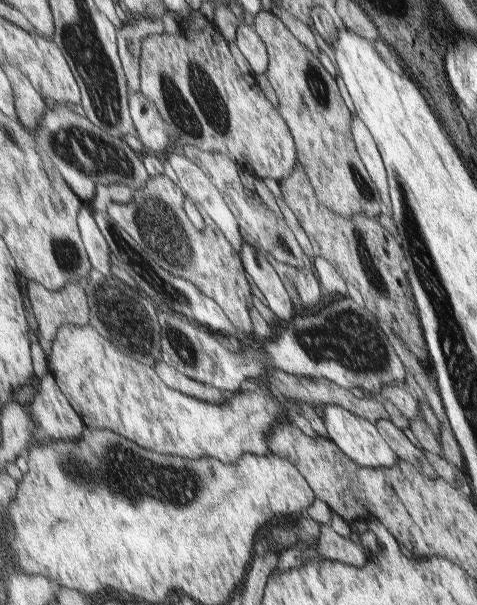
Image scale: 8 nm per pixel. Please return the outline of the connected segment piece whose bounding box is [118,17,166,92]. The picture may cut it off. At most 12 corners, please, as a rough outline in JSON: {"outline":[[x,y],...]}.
{"outline":[[141,17],[118,29],[118,52],[134,92],[142,92],[144,40],[166,30]]}

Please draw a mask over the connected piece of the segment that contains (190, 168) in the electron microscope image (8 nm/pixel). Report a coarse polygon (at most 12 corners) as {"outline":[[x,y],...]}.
{"outline":[[168,154],[180,185],[236,250],[240,224],[214,181],[185,154]]}

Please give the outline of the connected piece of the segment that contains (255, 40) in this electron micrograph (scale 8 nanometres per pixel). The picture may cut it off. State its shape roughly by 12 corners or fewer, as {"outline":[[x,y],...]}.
{"outline":[[240,24],[237,43],[252,72],[266,75],[267,48],[254,27]]}

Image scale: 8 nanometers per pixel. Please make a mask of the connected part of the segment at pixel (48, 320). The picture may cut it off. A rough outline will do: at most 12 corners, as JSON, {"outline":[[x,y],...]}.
{"outline":[[29,280],[40,344],[52,356],[66,324],[92,322],[85,284],[53,291]]}

